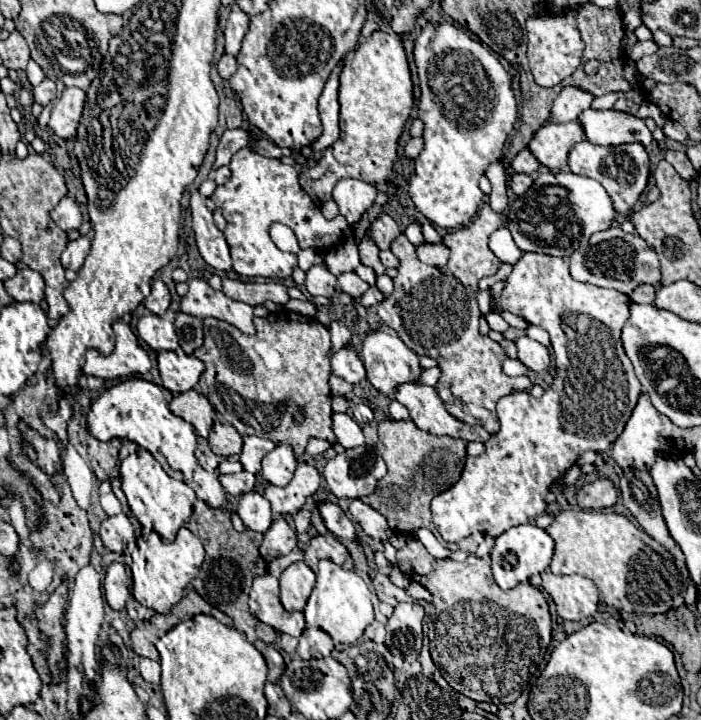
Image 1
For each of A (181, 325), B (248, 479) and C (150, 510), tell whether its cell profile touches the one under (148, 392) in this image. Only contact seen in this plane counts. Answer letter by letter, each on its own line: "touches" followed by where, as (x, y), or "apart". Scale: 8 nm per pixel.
A: apart
B: touches (222, 486)
C: touches (166, 472)

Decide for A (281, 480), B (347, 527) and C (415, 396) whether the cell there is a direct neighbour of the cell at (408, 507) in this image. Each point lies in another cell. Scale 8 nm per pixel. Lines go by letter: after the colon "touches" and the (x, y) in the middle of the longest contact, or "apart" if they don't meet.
A: apart
B: apart
C: touches (436, 434)

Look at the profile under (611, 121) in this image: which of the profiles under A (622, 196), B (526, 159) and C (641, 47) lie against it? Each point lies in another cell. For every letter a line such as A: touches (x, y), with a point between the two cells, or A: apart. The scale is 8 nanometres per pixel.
A: touches (613, 144)
B: apart
C: apart

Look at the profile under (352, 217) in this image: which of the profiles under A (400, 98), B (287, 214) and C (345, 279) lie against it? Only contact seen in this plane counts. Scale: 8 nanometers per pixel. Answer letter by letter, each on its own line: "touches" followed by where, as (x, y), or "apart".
A: touches (346, 177)
B: touches (346, 219)
C: apart

